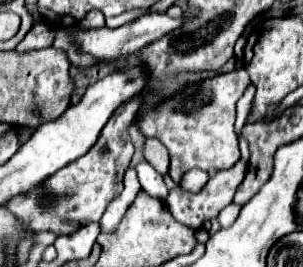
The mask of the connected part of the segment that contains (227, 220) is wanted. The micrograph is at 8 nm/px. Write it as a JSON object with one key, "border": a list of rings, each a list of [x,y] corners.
{"border":[[[230,204],[230,206],[226,206],[226,208],[220,212],[218,220],[222,222],[222,226],[230,226],[230,224],[232,224],[232,220],[238,216],[238,212],[240,212],[240,206]]]}

